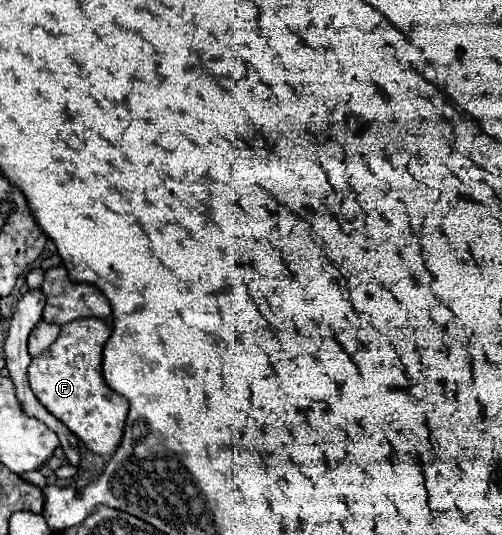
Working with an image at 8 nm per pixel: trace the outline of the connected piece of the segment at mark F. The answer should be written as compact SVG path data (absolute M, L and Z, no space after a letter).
M89 318L89 320L73 320L73 324L61 326L61 334L55 340L55 344L41 356L31 360L29 366L29 384L39 402L55 416L59 418L83 444L87 450L93 454L101 456L111 456L123 436L125 428L125 418L129 412L129 402L119 396L115 390L111 390L105 384L103 370L101 370L101 360L103 360L103 344L111 336L111 328L101 320L101 318Z

